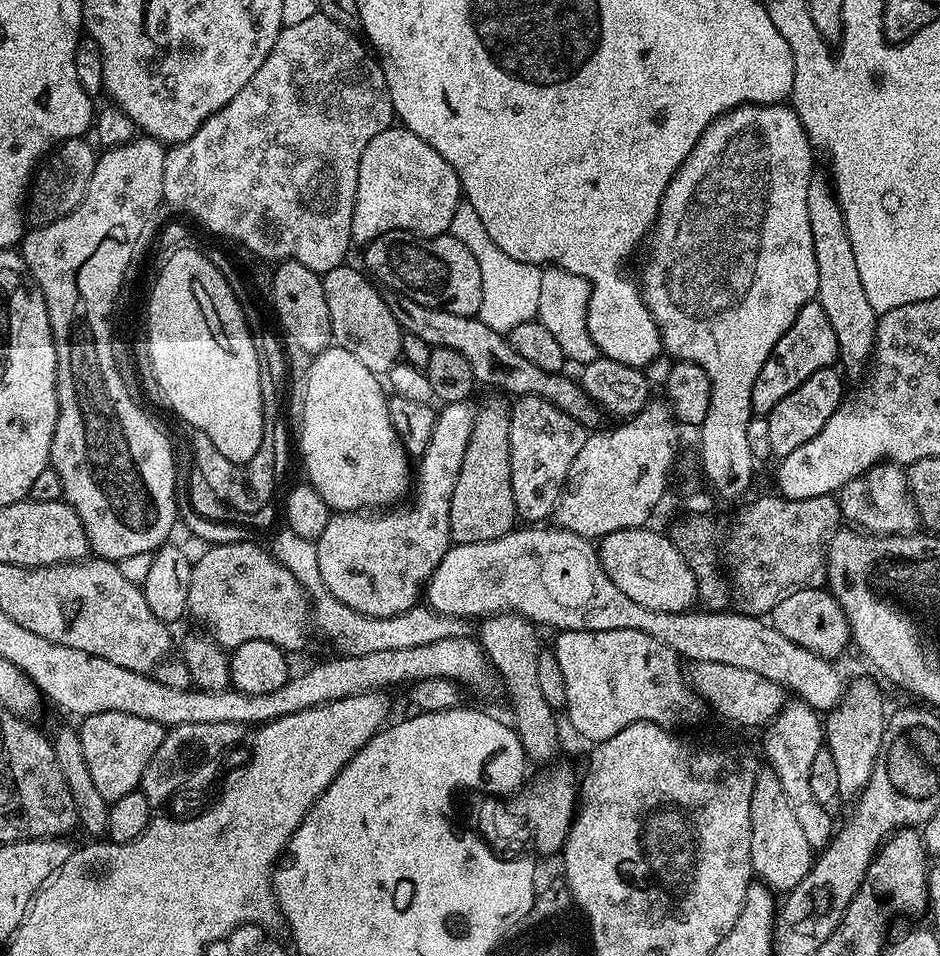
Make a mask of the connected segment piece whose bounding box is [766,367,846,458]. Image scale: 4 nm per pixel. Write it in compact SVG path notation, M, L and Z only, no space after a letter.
M835 367L823 368L810 374L810 378L806 378L798 390L790 390L790 394L786 394L786 398L782 398L782 402L768 412L766 419L770 426L773 457L779 458L790 454L790 450L798 450L802 442L810 442L810 438L814 438L814 434L818 434L818 430L830 422L830 414L834 414L834 410L838 410L845 399L844 383L845 377Z

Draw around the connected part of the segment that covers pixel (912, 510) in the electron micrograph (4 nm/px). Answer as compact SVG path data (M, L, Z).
M891 462L876 464L840 489L838 503L841 517L865 534L906 536L917 531L916 507L908 493L908 477L901 465Z

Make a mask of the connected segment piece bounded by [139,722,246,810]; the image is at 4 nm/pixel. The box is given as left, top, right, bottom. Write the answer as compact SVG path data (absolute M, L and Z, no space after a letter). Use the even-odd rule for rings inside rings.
M206 722L205 724L183 724L165 731L162 746L154 750L154 758L140 779L139 791L150 802L153 810L167 802L179 792L196 792L204 788L216 776L216 767L227 748L232 748L246 732L245 725L234 722Z

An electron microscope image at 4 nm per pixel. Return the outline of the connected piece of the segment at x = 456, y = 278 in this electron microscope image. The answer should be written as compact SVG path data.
M387 232L363 245L362 252L367 275L385 289L400 292L434 310L450 310L450 314L463 316L479 313L482 274L478 271L478 258L451 234L417 236L415 232Z

